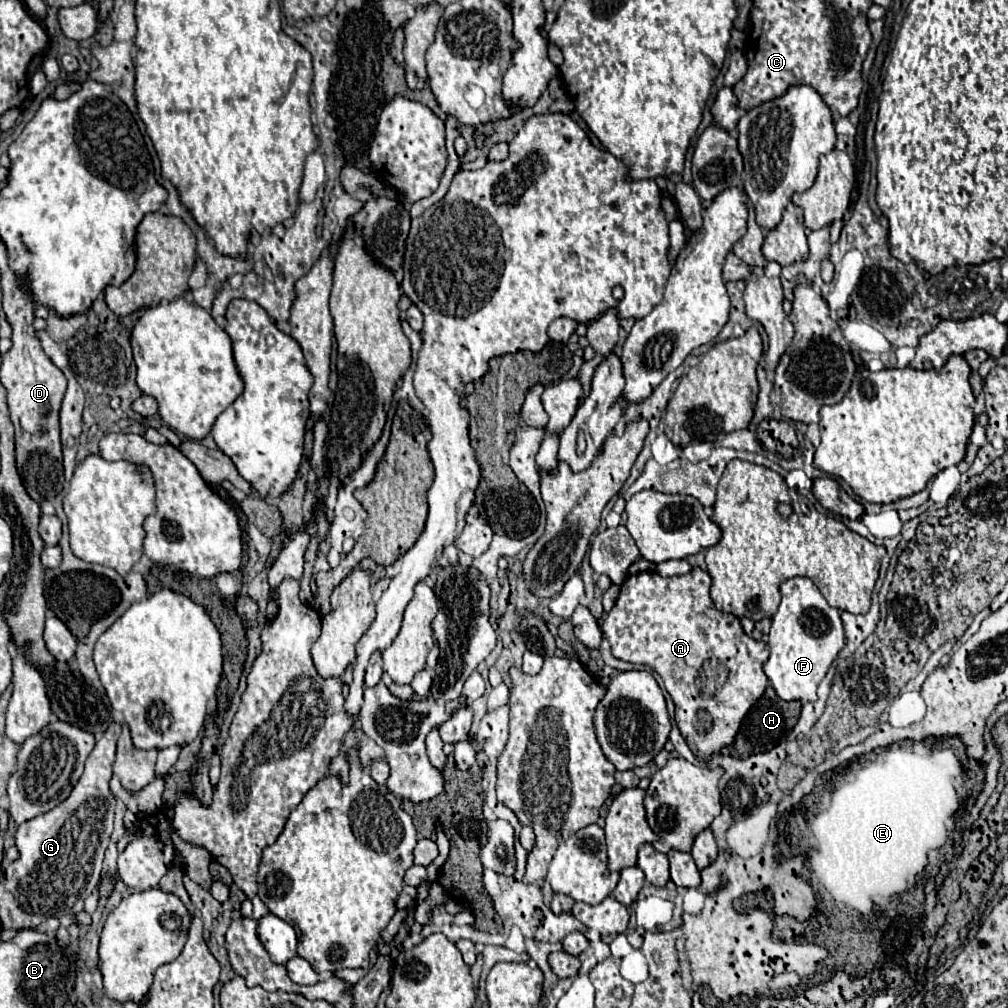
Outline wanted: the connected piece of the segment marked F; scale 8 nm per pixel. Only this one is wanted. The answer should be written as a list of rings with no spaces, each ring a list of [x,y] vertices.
[[[794,576],[780,590],[782,600],[778,612],[772,616],[768,634],[770,658],[764,664],[764,672],[782,700],[816,700],[818,684],[846,644],[844,626],[838,610],[826,602],[810,578]]]

